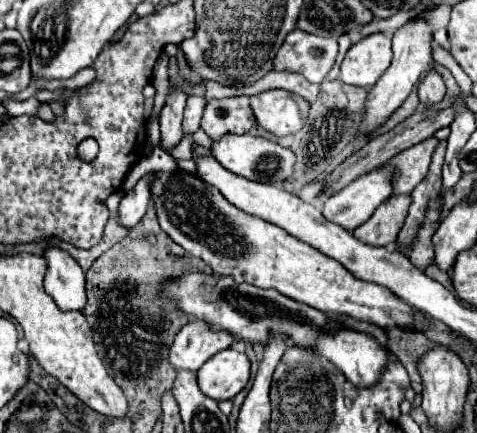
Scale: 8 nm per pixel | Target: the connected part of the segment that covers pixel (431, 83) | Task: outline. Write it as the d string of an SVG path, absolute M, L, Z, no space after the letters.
M432 70L420 82L418 94L420 94L420 102L424 106L428 106L428 104L434 104L434 102L439 102L443 99L446 94L446 87L444 82L442 82L442 78Z

